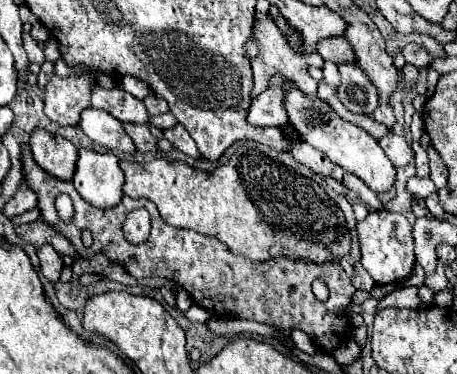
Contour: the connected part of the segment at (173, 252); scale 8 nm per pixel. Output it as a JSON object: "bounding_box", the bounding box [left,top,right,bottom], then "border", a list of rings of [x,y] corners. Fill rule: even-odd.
{"bounding_box":[21,146,355,354],"border":[[[29,146],[21,148],[21,166],[23,166],[23,180],[27,182],[29,190],[37,194],[37,208],[41,212],[39,220],[53,226],[57,232],[61,232],[67,240],[73,242],[73,246],[79,250],[83,258],[91,258],[97,252],[103,252],[109,262],[121,264],[127,274],[133,278],[147,278],[161,270],[165,278],[179,284],[191,300],[205,308],[207,312],[215,314],[217,318],[241,318],[241,320],[255,320],[267,326],[273,326],[277,332],[281,332],[285,338],[291,338],[291,332],[303,330],[311,342],[323,350],[325,354],[333,354],[345,340],[349,342],[351,332],[351,320],[347,314],[347,306],[351,304],[351,298],[355,294],[355,286],[351,284],[349,276],[343,272],[339,262],[327,262],[327,264],[315,264],[311,260],[297,260],[297,258],[273,258],[267,262],[251,262],[249,258],[235,256],[227,250],[225,244],[221,244],[217,238],[197,234],[193,230],[179,230],[167,226],[155,204],[149,200],[133,200],[129,196],[123,196],[121,202],[115,208],[101,210],[89,206],[79,192],[73,188],[71,182],[59,180],[43,172],[31,152]],[[57,194],[69,194],[73,198],[75,206],[75,218],[71,224],[63,224],[57,218],[57,212],[53,208]],[[135,208],[145,208],[151,214],[151,236],[143,244],[131,244],[123,236],[123,222],[127,214]],[[89,228],[93,232],[93,246],[83,248],[81,232]],[[323,278],[329,288],[329,298],[325,302],[317,300],[311,284],[313,280]]]}

